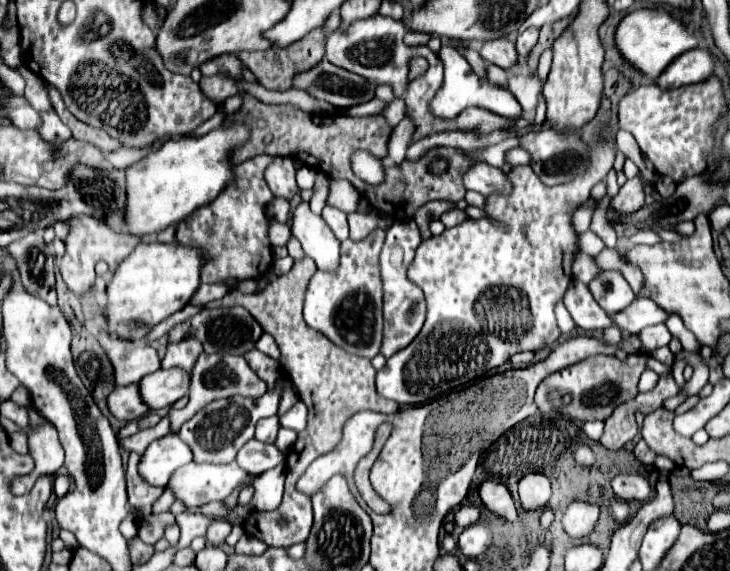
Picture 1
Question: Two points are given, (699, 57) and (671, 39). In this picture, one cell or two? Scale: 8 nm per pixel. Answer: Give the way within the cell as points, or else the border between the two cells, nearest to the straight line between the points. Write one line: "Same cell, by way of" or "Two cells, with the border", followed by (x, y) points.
Two cells, with the border (657, 81), (684, 52), (689, 52), (703, 45)

